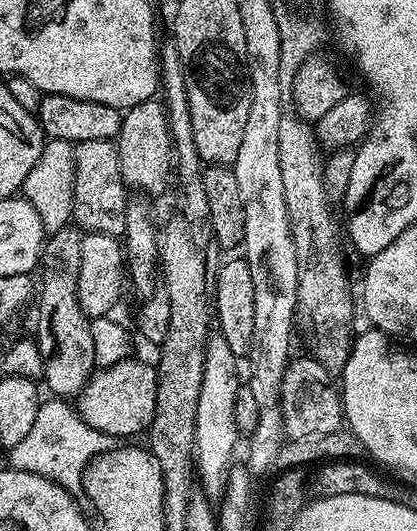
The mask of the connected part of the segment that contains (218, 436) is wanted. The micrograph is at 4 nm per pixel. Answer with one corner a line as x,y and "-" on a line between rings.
214,330
206,342
204,354
204,378
200,382
200,398
196,404
196,426
194,427
194,458
196,476
202,479
201,491
207,497
221,497
226,489
226,475
230,473
234,447
238,444
240,433
236,426
236,394
240,387
238,381
239,357
224,342
221,332

